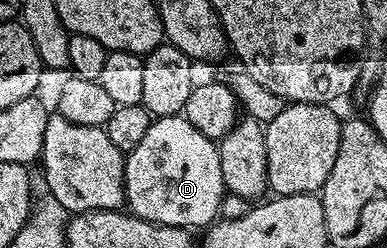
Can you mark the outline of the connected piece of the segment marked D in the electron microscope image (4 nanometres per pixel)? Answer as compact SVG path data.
M183 114L153 118L150 129L146 129L146 137L142 137L141 143L133 151L127 152L124 160L124 197L127 210L140 219L167 227L204 229L217 222L224 194L219 146L198 133L198 129L194 129Z

